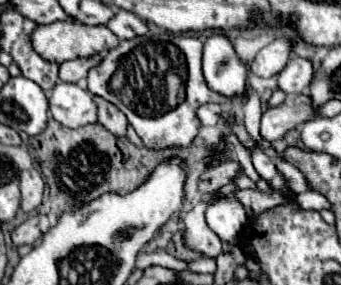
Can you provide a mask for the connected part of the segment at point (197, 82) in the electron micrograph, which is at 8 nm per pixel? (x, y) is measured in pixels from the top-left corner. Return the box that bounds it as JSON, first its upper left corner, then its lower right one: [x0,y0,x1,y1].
[88,32,234,148]

